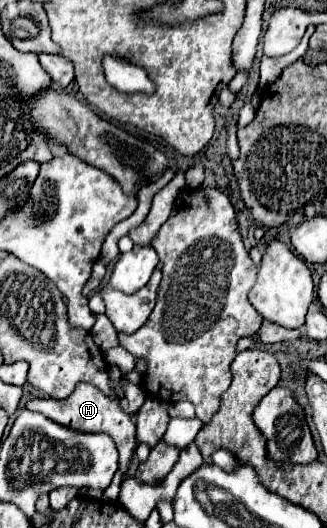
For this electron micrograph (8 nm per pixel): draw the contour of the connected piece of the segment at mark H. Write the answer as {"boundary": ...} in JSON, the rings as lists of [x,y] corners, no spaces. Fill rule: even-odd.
{"boundary":[[[77,384],[77,388],[73,390],[73,394],[65,400],[55,400],[55,398],[33,398],[25,404],[25,408],[33,410],[33,412],[39,412],[43,416],[47,416],[49,420],[61,424],[61,426],[67,426],[67,428],[73,428],[77,432],[103,432],[107,436],[113,438],[117,450],[119,450],[119,466],[111,484],[104,490],[102,501],[114,503],[117,502],[117,496],[120,493],[120,487],[122,483],[122,476],[129,466],[129,460],[133,456],[133,450],[137,446],[137,440],[135,440],[135,424],[131,422],[131,416],[121,408],[119,400],[117,398],[111,398],[111,396],[105,396],[97,386],[93,384]]]}

